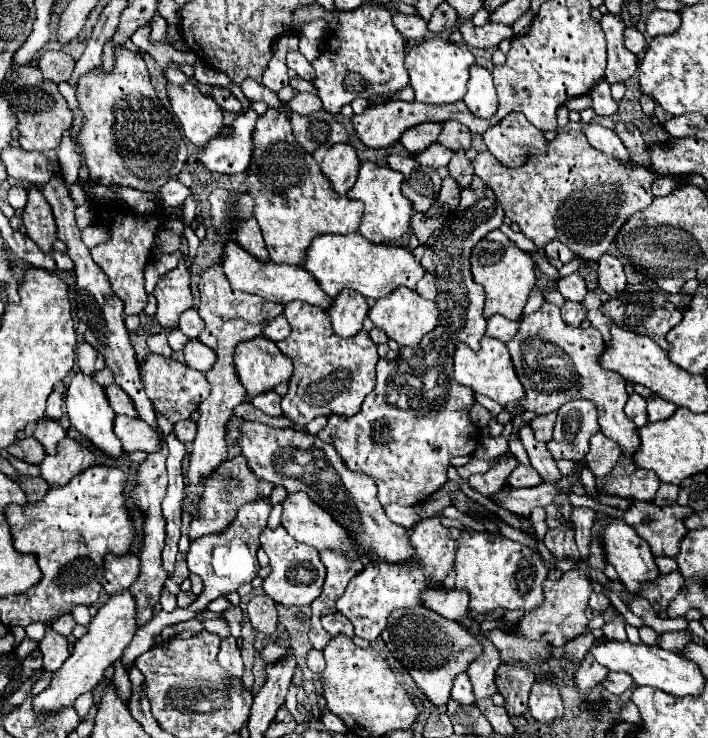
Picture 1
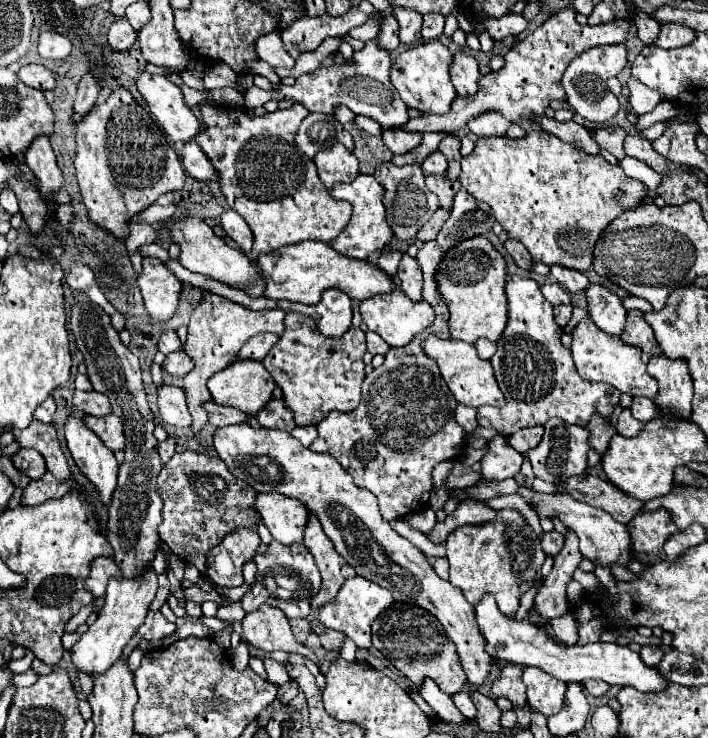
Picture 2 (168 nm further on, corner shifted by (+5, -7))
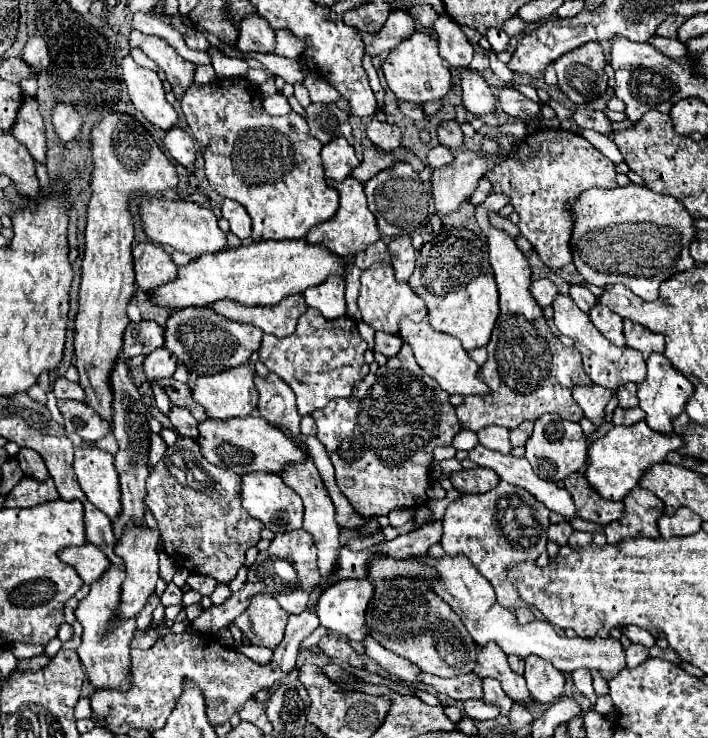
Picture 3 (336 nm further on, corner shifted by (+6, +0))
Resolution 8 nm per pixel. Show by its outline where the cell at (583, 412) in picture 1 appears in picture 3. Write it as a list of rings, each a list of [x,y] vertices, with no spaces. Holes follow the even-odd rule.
[[[543,414],[535,422],[535,430],[525,444],[525,450],[527,450],[525,456],[531,462],[537,476],[541,476],[549,482],[561,482],[563,478],[577,472],[585,464],[587,436],[583,434],[583,430],[577,422],[569,422],[569,420],[563,420],[561,416],[553,416],[553,414]]]

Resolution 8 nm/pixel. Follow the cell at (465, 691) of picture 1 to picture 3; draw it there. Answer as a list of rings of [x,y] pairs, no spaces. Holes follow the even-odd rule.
[[[465,700],[463,702],[463,710],[465,710],[465,716],[469,716],[471,720],[499,718],[499,708],[497,706],[489,706],[483,700]]]

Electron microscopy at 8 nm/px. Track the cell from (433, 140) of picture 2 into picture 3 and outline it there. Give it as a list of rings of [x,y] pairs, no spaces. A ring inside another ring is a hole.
[[[369,148],[369,150],[363,152],[363,162],[355,168],[353,178],[361,180],[361,182],[367,182],[373,174],[381,172],[383,168],[391,166],[391,164],[397,162],[397,160],[409,162],[417,172],[421,172],[421,170],[425,168],[423,162],[421,162],[413,152],[409,152],[407,148],[397,148],[397,150],[393,150],[393,152],[381,152],[381,150],[377,150],[377,148]]]

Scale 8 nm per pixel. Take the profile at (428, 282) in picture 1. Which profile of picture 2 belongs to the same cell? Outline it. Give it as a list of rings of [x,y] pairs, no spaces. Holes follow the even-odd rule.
[[[408,253],[402,255],[402,261],[398,265],[398,281],[408,299],[412,301],[422,299],[422,271],[418,267],[418,261]]]

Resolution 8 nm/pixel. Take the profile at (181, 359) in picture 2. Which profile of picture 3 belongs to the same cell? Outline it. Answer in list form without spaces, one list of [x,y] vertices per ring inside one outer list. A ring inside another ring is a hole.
[[[165,346],[153,350],[143,362],[143,370],[149,380],[169,378],[173,376],[175,368],[177,368],[177,356],[173,356]]]

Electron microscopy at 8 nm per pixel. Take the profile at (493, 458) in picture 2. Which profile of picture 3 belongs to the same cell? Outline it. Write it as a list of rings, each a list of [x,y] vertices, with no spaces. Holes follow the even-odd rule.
[[[487,426],[481,428],[477,432],[479,436],[479,444],[489,448],[489,450],[497,450],[501,454],[511,454],[511,440],[509,440],[509,430],[501,428],[501,426]]]

